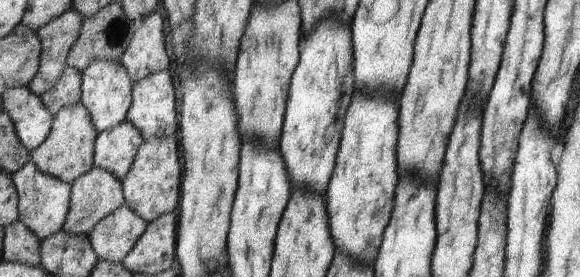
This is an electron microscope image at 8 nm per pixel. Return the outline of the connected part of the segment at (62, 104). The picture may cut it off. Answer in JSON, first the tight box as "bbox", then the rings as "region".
{"bbox":[41,65,83,117],"region":[[[68,65],[56,86],[41,95],[42,103],[56,117],[62,108],[75,106],[82,101],[82,84],[83,73]]]}

